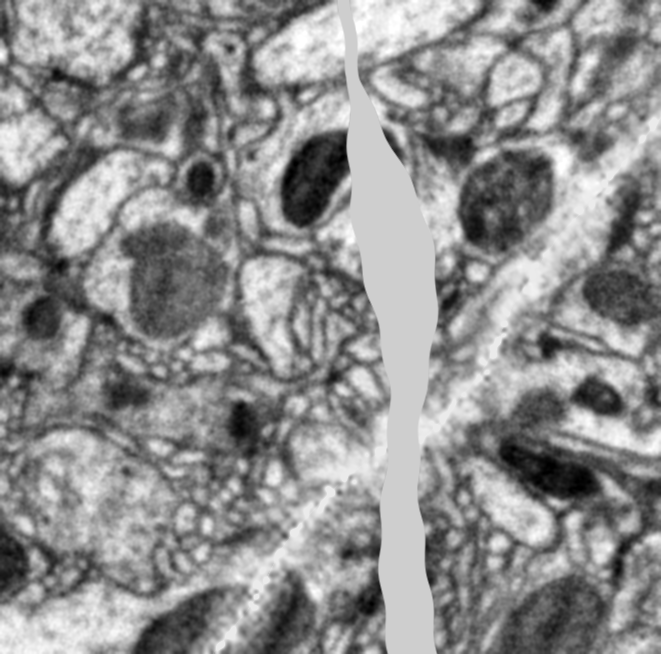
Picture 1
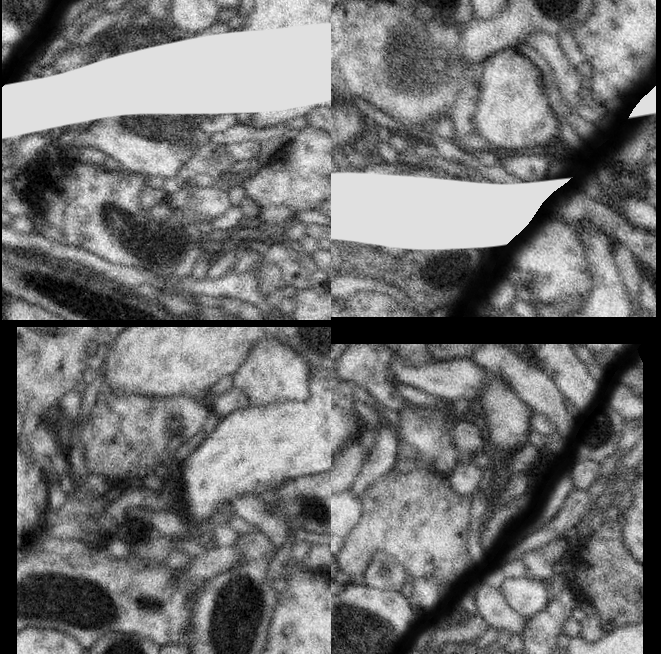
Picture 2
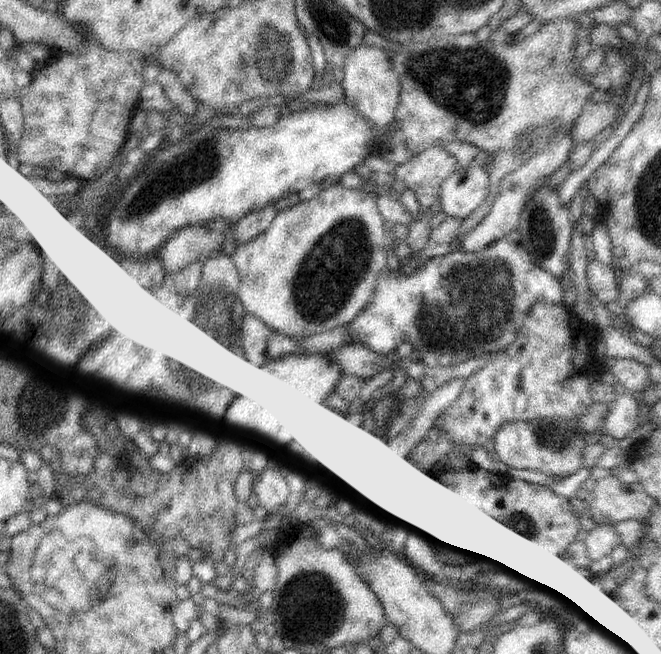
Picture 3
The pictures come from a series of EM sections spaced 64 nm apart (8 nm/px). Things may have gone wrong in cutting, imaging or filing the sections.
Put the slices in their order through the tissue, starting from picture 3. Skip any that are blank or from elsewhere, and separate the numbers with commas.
3, 1, 2

